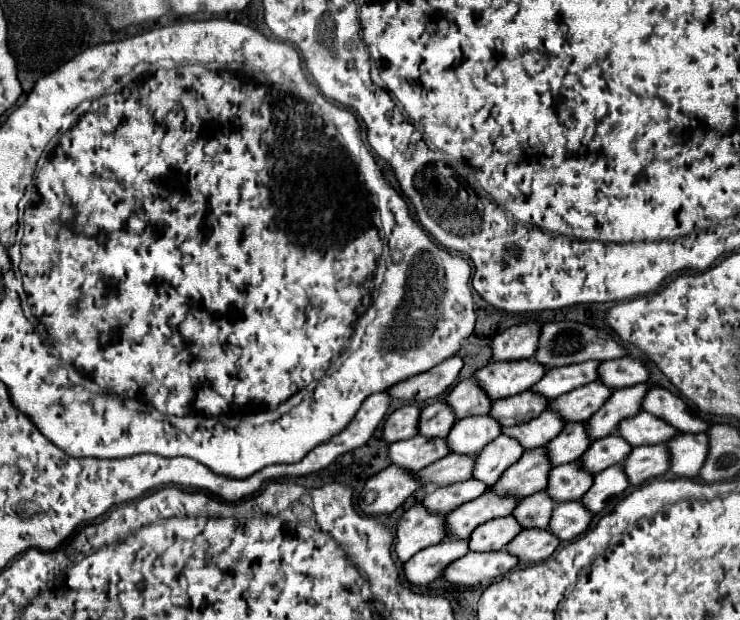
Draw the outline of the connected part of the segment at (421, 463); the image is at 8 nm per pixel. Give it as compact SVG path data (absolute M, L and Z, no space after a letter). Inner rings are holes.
M423 435L389 445L389 459L397 467L419 471L451 453L447 439L429 439Z

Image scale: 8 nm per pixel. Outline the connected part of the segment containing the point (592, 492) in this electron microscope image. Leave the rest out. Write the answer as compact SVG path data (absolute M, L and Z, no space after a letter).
M613 465L611 469L605 469L603 473L595 475L593 487L583 495L581 503L591 513L599 513L609 505L609 501L613 501L615 497L621 497L627 487L629 487L629 481L627 481L627 475L623 473L623 465Z

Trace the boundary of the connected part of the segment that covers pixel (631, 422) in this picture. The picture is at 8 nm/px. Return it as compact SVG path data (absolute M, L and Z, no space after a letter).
M639 411L635 417L629 417L621 421L619 435L631 443L637 445L655 445L655 443L667 443L679 431L673 425L667 425L667 421L659 421L657 417L651 417L651 413Z

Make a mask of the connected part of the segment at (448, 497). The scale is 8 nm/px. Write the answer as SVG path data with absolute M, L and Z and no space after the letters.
M467 479L467 481L461 481L461 483L455 483L455 485L447 485L443 489L435 489L435 491L429 491L423 499L423 505L433 511L433 513L451 513L455 507L467 503L467 501L473 501L477 499L479 495L483 495L487 489L487 485L479 479Z

